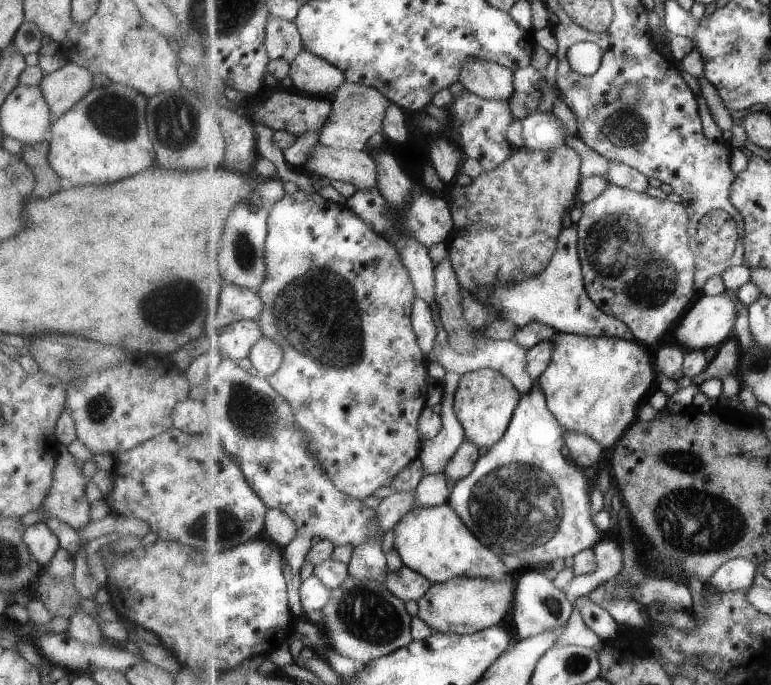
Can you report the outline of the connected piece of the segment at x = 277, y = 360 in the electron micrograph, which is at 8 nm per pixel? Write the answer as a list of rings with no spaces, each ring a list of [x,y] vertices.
[[[264,335],[259,344],[255,344],[255,348],[251,350],[249,359],[258,375],[269,378],[282,369],[286,361],[286,351],[275,340]]]

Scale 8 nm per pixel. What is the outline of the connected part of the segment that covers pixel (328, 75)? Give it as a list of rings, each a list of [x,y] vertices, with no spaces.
[[[305,48],[292,60],[290,75],[298,92],[321,98],[333,98],[347,82],[340,68]]]

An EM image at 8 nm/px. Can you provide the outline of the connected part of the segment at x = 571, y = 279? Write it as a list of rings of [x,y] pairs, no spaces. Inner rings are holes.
[[[573,222],[561,232],[557,251],[547,271],[523,283],[499,289],[484,289],[480,292],[479,300],[499,313],[503,313],[501,314],[502,320],[513,322],[516,326],[523,327],[532,321],[538,321],[549,324],[556,331],[563,333],[593,336],[594,338],[609,336],[634,341],[635,336],[629,326],[615,316],[602,312],[602,309],[598,308],[598,305],[590,298],[590,294],[587,293],[586,277],[578,252],[578,243],[578,226]],[[485,293],[490,294],[487,299],[484,298]]]

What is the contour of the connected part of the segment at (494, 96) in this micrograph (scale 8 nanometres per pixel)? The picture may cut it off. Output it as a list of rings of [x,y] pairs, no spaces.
[[[467,55],[459,69],[461,84],[487,100],[508,99],[514,93],[514,70]]]

